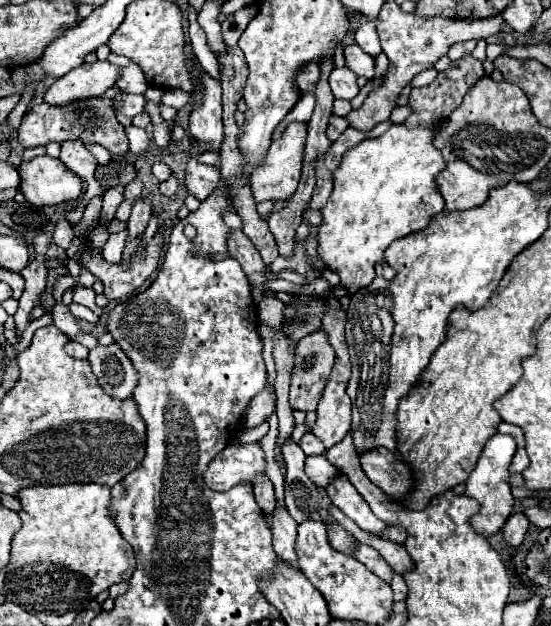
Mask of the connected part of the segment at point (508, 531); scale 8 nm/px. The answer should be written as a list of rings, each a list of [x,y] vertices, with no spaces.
[[[522,512],[512,514],[512,516],[506,520],[504,528],[502,528],[504,542],[506,542],[508,546],[520,546],[522,540],[524,540],[524,534],[528,532],[528,526],[530,526],[530,522],[528,522],[528,518],[526,518]]]

